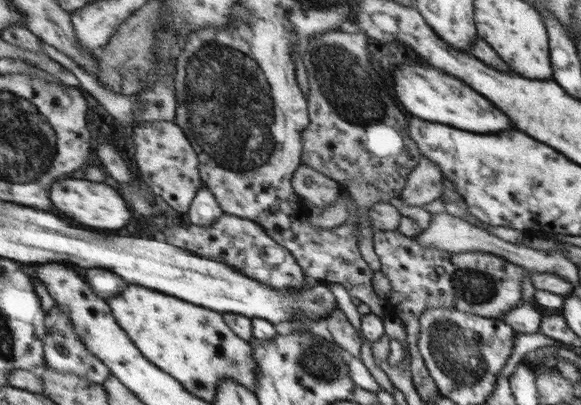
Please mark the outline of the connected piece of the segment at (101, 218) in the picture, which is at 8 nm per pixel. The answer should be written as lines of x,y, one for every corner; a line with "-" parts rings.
67,179
67,191
65,191
65,181
59,181
59,185
55,185
53,193
51,193
57,209
61,213
67,211
65,217
71,219
79,219
79,223
87,225
87,227
95,227
95,229
123,229
127,227
135,213
133,209
127,205
127,201
123,199
123,195
107,185
107,183
93,183
87,179

